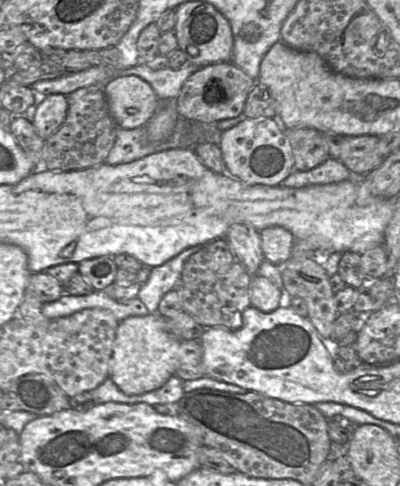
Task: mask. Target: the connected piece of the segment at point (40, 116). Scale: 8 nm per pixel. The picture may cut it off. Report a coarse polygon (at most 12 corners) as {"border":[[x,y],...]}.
{"border":[[46,95],[35,107],[33,124],[47,139],[62,125],[67,96]]}

